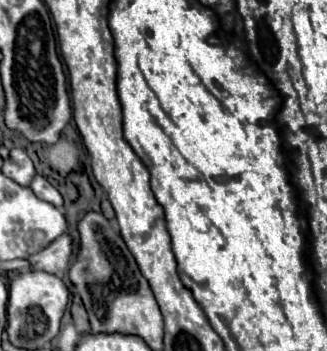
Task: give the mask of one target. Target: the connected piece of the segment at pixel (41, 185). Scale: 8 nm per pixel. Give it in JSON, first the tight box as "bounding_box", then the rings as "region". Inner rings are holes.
{"bounding_box":[29,174,63,208],"region":[[[35,174],[33,180],[31,180],[31,184],[29,184],[29,188],[35,192],[37,198],[47,200],[47,202],[51,202],[51,204],[57,206],[57,208],[63,206],[63,198],[61,198],[61,194],[57,192],[57,188],[53,188],[53,186],[43,178],[43,176]]]}

